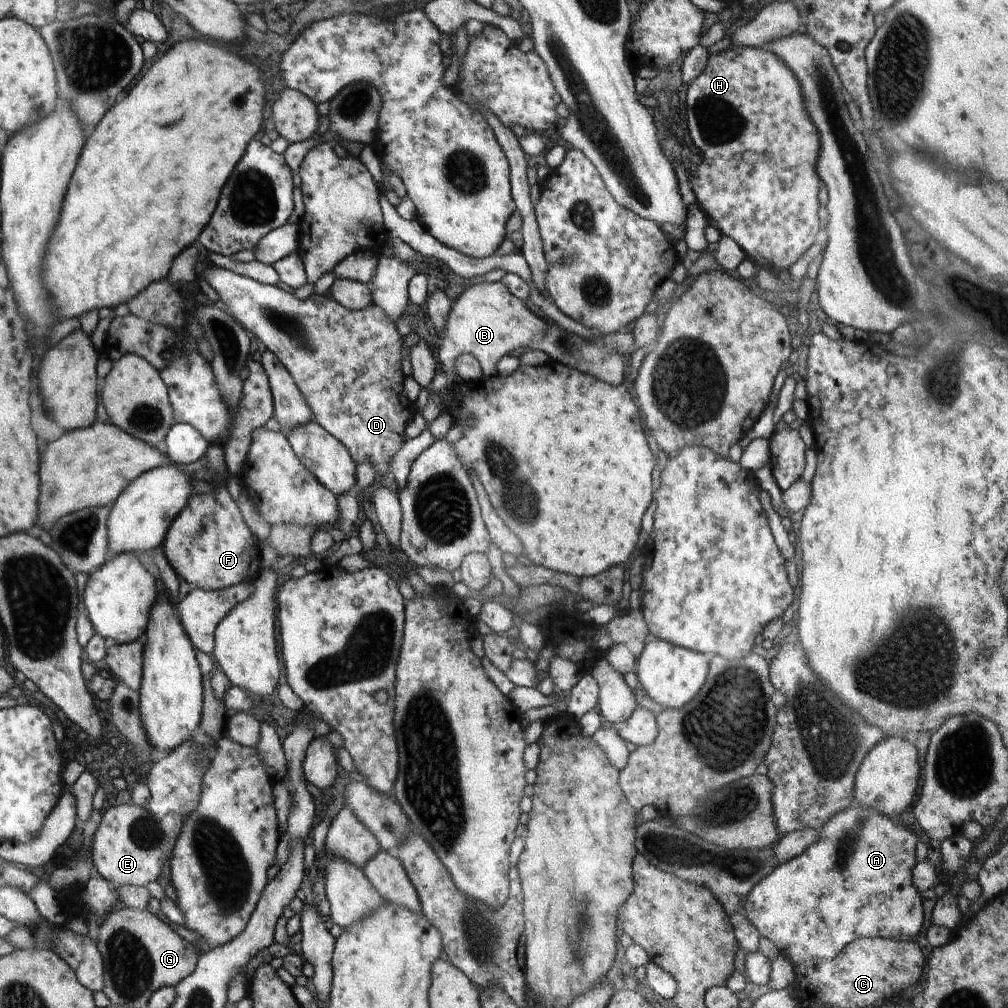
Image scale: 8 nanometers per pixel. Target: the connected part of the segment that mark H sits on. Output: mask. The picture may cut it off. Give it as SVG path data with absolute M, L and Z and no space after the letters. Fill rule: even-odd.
M721 44L716 48L710 50L708 55L707 64L704 70L697 76L694 80L689 82L688 86L688 108L686 108L686 118L688 122L688 128L690 128L690 136L692 136L692 140L694 140L694 144L698 146L700 150L700 155L702 157L702 162L698 166L698 171L696 174L696 178L691 178L691 184L696 196L697 205L701 208L705 214L716 222L716 226L718 226L718 230L722 232L722 235L729 236L742 248L746 257L752 260L759 268L764 268L764 270L769 270L770 272L782 271L790 268L792 264L796 264L802 256L804 256L804 252L808 252L808 248L815 244L816 242L816 234L818 234L818 230L820 230L820 216L818 216L818 210L820 210L820 200L818 200L818 192L820 192L820 188L822 188L822 182L820 182L820 178L818 178L818 174L816 174L816 162L818 162L818 152L820 152L820 136L818 136L818 130L816 130L816 126L812 124L812 120L810 120L810 116L808 116L808 112L806 112L806 108L804 108L804 97L802 96L802 90L800 90L800 84L798 84L798 80L796 80L796 76L792 74L792 70L774 54L774 52L770 52L765 47L748 47L742 45L730 45L727 47L726 44Z

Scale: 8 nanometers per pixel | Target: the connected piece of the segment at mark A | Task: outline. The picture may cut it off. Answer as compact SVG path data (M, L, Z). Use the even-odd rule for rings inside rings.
M856 803L843 811L829 818L819 829L816 844L808 846L802 855L779 863L755 884L744 904L743 913L752 926L793 966L798 966L804 956L832 960L856 939L880 937L916 941L924 926L924 898L912 880L912 870L917 863L916 834L874 808L864 808Z

